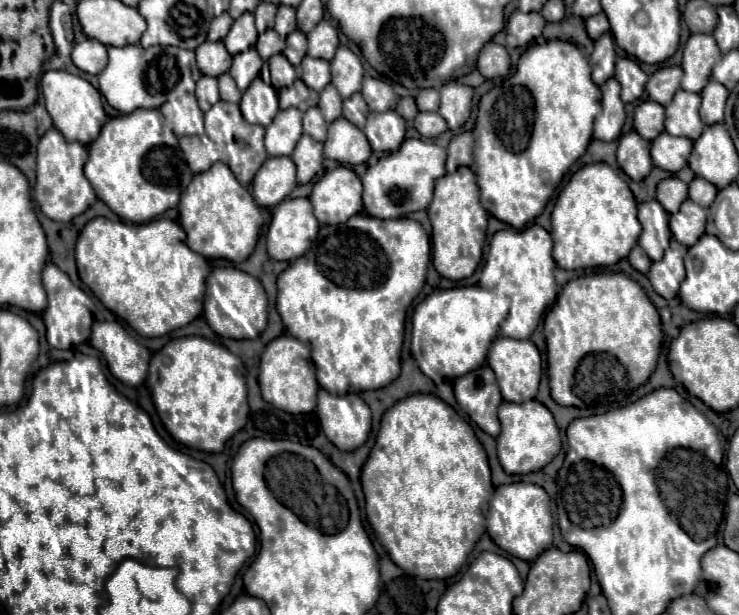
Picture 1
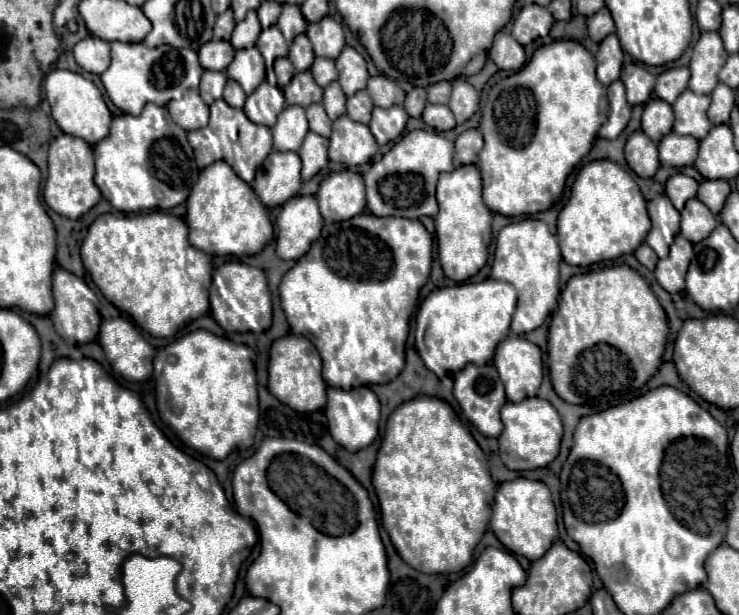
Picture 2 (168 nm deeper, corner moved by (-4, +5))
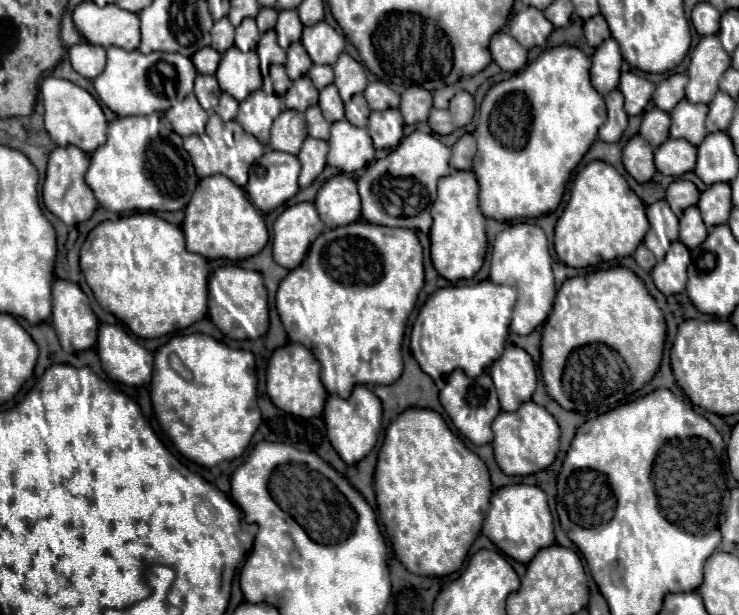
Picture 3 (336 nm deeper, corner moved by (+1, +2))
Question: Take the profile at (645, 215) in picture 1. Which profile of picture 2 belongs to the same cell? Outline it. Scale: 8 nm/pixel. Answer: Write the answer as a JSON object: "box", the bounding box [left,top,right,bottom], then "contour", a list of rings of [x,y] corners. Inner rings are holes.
{"box":[646,195,680,257],"contour":[[[660,195],[648,201],[648,215],[652,219],[652,229],[646,237],[646,243],[656,251],[658,257],[666,257],[668,247],[680,231],[680,213],[666,195]]]}

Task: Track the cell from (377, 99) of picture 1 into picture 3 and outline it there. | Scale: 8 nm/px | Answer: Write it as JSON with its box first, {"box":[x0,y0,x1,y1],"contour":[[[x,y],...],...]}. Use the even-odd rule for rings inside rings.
{"box":[365,82,399,110],"contour":[[[371,82],[365,88],[365,100],[371,110],[389,110],[389,108],[399,108],[399,94],[393,92],[387,84],[383,82]]]}

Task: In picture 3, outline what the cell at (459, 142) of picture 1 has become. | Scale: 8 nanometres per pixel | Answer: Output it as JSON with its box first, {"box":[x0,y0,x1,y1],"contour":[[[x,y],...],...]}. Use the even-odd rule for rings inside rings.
{"box":[451,134,475,170],"contour":[[[463,134],[453,144],[453,156],[451,156],[451,168],[455,170],[471,170],[475,158],[475,138],[473,134]]]}

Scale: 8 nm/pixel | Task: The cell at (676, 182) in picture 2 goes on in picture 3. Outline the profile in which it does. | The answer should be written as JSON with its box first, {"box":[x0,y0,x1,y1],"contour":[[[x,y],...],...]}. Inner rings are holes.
{"box":[667,180,699,216],"contour":[[[675,180],[667,188],[667,202],[677,216],[681,216],[685,208],[695,206],[697,200],[699,200],[699,190],[689,180]]]}

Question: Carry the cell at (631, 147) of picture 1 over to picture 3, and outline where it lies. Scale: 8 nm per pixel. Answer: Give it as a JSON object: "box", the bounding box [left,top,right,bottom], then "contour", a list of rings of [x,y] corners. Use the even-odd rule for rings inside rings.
{"box":[623,134,653,182],"contour":[[[639,134],[633,136],[623,148],[623,166],[637,182],[649,182],[653,178],[653,148]]]}

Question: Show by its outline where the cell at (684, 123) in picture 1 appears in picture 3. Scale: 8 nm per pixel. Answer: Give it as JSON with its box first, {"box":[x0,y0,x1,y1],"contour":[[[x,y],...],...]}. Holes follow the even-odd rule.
{"box":[671,98,707,146],"contour":[[[683,98],[671,112],[671,138],[683,138],[693,146],[699,146],[707,136],[705,116],[705,104],[691,104]]]}

